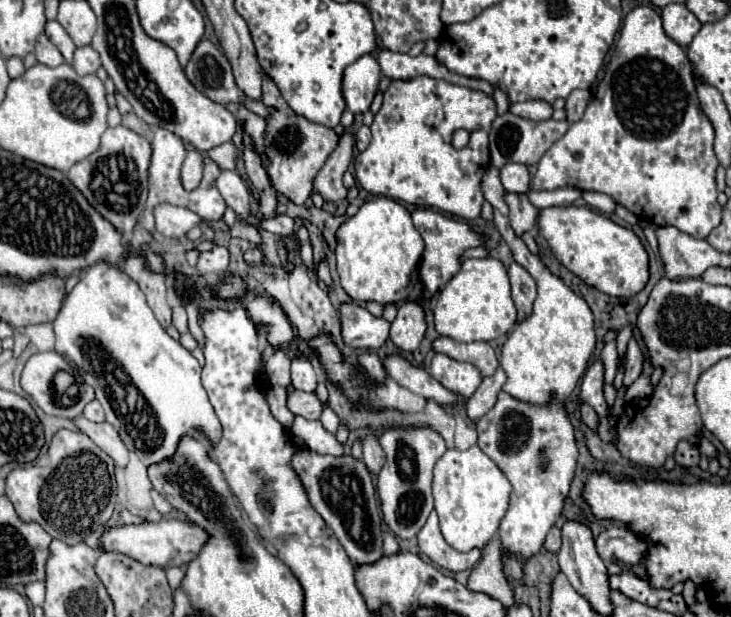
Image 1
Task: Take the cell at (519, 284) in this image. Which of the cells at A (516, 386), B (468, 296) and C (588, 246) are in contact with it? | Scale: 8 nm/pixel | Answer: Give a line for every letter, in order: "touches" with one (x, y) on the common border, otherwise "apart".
A: touches (535, 284)
B: touches (511, 295)
C: apart

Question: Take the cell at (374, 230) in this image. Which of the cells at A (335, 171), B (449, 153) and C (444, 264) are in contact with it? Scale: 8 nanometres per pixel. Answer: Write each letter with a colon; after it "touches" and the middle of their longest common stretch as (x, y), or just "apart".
A: apart
B: touches (390, 197)
C: touches (422, 241)

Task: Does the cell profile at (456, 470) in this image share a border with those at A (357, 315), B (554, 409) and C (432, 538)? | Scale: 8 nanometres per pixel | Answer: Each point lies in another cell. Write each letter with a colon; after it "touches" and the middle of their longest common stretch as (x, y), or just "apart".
A: apart
B: touches (505, 476)
C: touches (446, 540)

